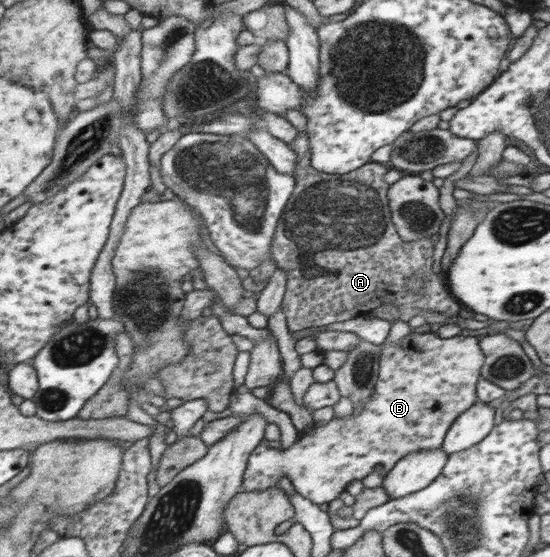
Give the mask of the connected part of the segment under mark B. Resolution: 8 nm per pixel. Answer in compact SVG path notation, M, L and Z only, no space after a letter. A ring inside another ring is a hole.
M410 332L405 339L400 340L398 346L385 347L383 354L380 356L379 370L377 379L375 380L374 390L372 391L371 398L365 403L364 408L356 414L356 416L347 418L336 418L333 416L322 427L315 427L309 429L305 435L298 436L294 443L288 448L279 451L277 448L271 448L267 445L267 440L264 440L264 444L259 444L259 447L254 448L252 452L252 460L248 460L248 476L244 476L244 492L255 492L267 490L270 487L275 487L278 479L285 476L292 486L294 491L302 498L312 502L314 505L320 505L322 503L329 503L338 497L338 494L345 490L346 484L351 480L362 480L372 473L378 473L381 477L387 475L389 471L394 467L396 462L404 459L404 456L411 455L412 452L434 450L439 448L443 444L443 440L449 430L451 424L456 418L467 408L470 408L474 403L478 402L477 387L479 379L482 377L482 366L485 360L483 351L479 348L478 337L467 336L453 336L452 338L438 338L434 333L415 333Z

